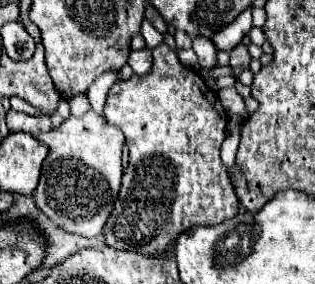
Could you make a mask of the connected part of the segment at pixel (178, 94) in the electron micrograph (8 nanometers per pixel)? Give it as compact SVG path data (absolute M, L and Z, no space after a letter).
M161 44L153 50L153 70L145 76L133 74L129 80L119 80L107 94L103 108L105 120L123 130L129 146L129 168L123 174L123 184L115 208L105 224L105 242L117 250L135 250L145 256L159 256L191 226L215 226L231 220L239 212L239 202L233 192L227 166L219 158L221 144L227 136L227 114L217 92L211 90L197 70L185 68L175 50Z

